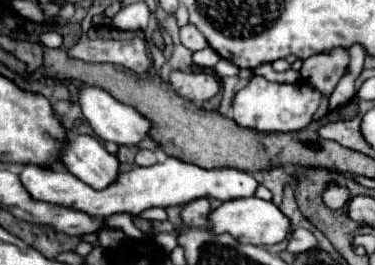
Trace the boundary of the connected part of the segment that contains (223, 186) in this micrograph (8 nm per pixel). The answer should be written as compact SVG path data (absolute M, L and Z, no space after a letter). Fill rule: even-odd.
M167 158L165 162L149 166L149 168L135 166L131 172L121 172L117 182L107 186L105 190L93 190L89 184L81 182L79 178L73 178L73 174L69 174L63 168L39 168L39 166L27 164L19 178L25 190L29 190L29 194L33 194L33 198L37 198L39 202L53 202L57 206L73 206L73 210L85 210L85 214L97 214L97 218L107 218L119 212L139 214L153 206L161 206L161 208L175 206L175 204L183 206L207 194L211 194L213 198L221 202L247 198L247 196L253 196L257 188L257 180L253 174L232 168L201 170L177 158Z

